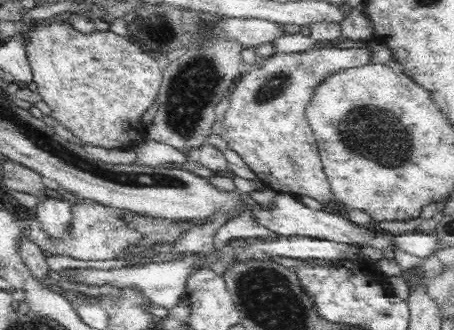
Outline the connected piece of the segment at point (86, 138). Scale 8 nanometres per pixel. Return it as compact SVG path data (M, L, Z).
M30 18L19 37L22 50L36 82L37 93L52 109L51 116L62 126L90 146L102 148L131 148L131 142L141 136L146 126L140 122L142 114L152 106L162 80L163 65L160 61L142 54L128 44L122 36L106 30L81 33L62 18Z

